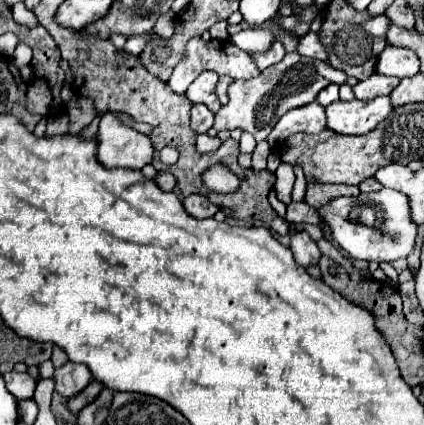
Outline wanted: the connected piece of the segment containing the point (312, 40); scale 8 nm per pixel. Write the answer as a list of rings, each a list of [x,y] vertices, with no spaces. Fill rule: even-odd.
[[[308,33],[306,37],[302,37],[302,39],[300,39],[300,45],[298,45],[298,53],[302,53],[304,57],[312,57],[312,59],[328,61],[326,49],[324,49],[324,45],[320,43],[318,33]]]

